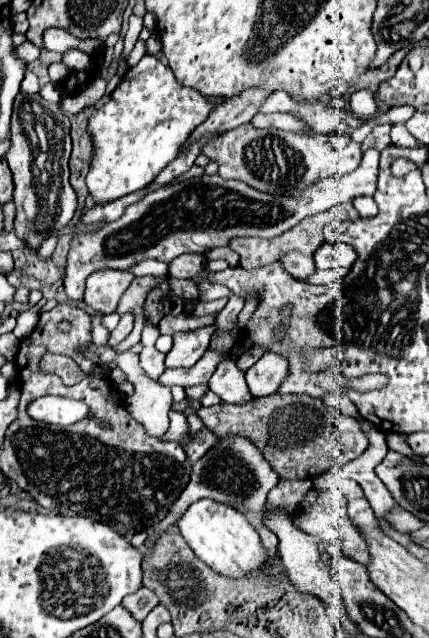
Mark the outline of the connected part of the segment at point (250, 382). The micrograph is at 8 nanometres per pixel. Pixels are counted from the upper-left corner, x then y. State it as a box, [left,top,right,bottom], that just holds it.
[247,354,287,396]

